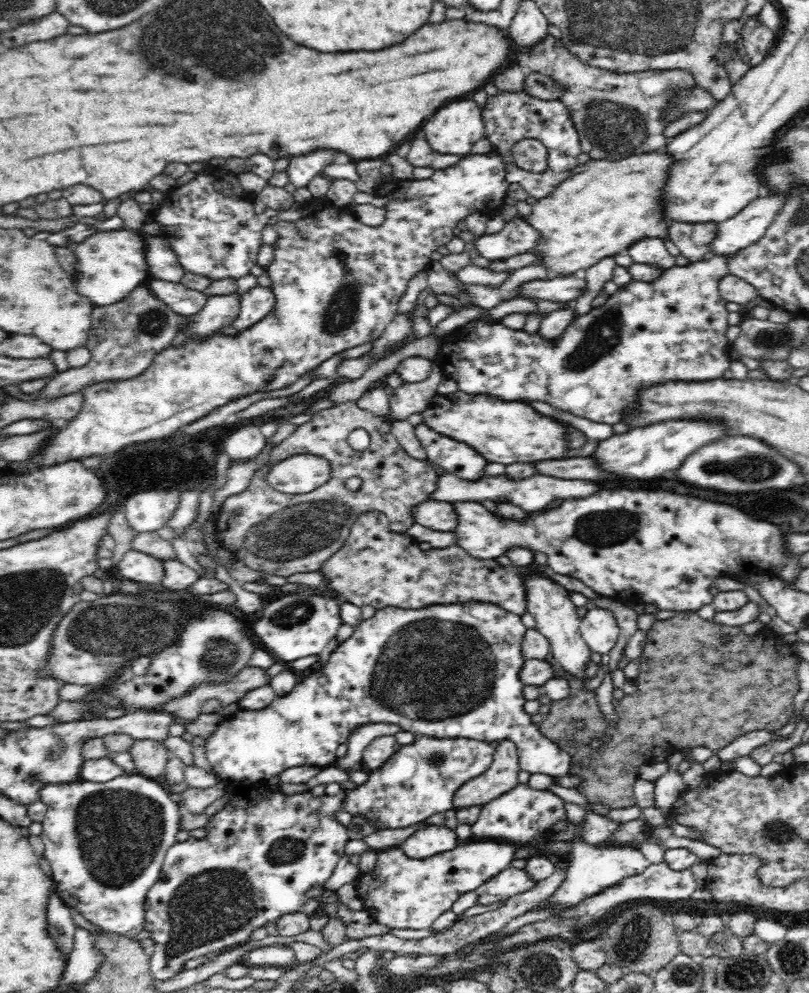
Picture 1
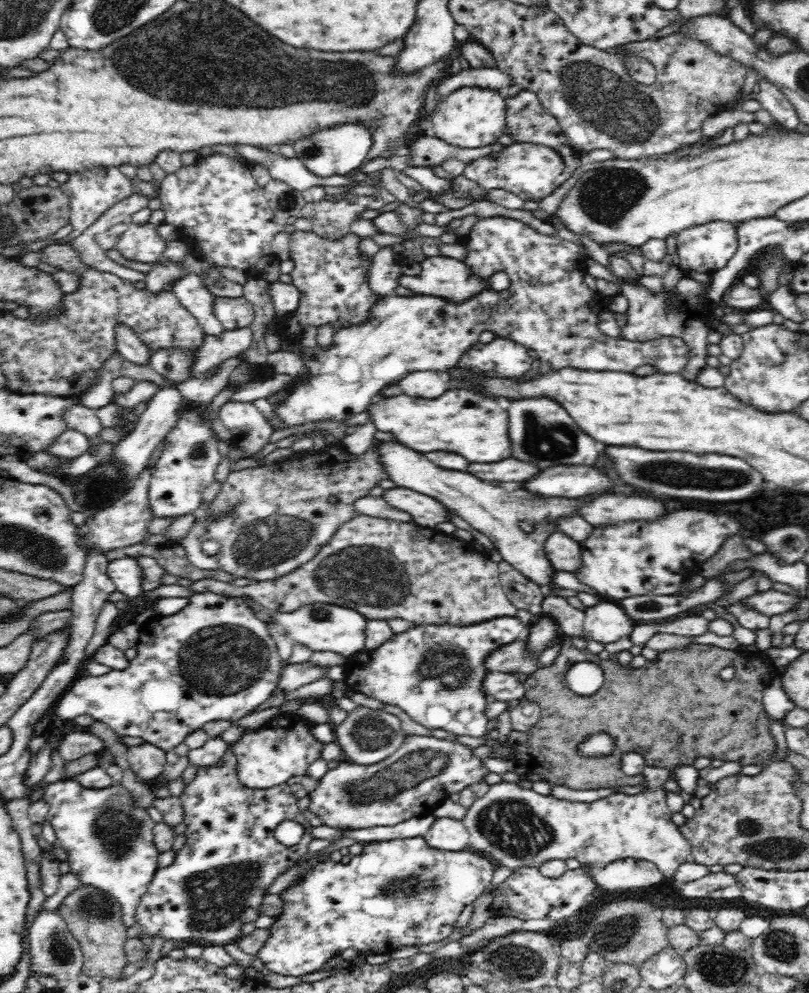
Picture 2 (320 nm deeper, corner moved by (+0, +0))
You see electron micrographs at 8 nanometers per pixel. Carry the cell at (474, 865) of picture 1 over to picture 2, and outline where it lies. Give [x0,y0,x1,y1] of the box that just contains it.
[257,837,496,976]

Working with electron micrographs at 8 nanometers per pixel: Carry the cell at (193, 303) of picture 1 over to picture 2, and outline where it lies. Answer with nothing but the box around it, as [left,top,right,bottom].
[214,298,256,331]

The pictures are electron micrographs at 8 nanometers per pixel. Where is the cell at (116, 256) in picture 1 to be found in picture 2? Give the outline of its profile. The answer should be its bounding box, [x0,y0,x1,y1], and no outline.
[117,223,167,264]

